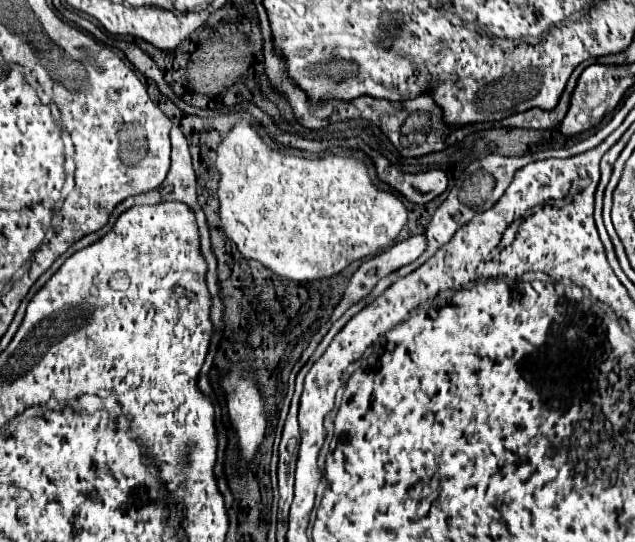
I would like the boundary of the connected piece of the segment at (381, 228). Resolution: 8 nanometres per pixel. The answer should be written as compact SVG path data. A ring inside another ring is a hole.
M239 121L217 147L217 169L221 171L219 201L223 233L237 245L247 259L255 259L281 277L293 281L311 281L337 275L349 263L387 249L403 225L407 209L393 193L379 191L367 173L367 167L353 157L325 155L321 159L303 159L281 155L265 145L255 127Z

